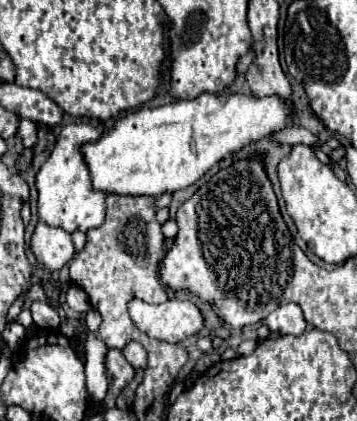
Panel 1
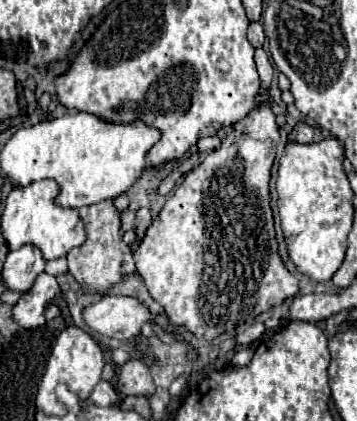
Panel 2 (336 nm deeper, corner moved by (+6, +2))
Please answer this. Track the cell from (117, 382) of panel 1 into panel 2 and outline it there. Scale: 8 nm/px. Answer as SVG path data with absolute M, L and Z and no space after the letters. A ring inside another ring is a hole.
M131 358L129 362L125 362L119 368L117 384L119 384L119 390L121 390L123 396L129 396L129 394L145 396L143 392L149 394L149 392L155 390L149 368L141 360L135 360L135 358Z

